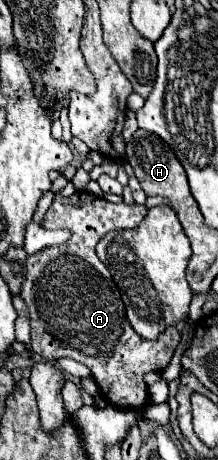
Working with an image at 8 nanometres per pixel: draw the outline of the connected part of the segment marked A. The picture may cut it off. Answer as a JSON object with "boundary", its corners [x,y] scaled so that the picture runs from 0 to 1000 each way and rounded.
{"boundary":[[[344,417],[317,430],[252,422],[243,443],[216,457],[188,491],[206,500],[307,496],[326,504],[326,517],[298,530],[271,530],[252,539],[197,539],[197,543],[124,557],[124,596],[115,596],[115,613],[96,617],[96,648],[115,652],[115,661],[133,670],[133,687],[142,687],[142,757],[151,757],[151,765],[170,765],[179,774],[197,774],[216,783],[335,778],[335,783],[362,783],[372,791],[408,796],[436,830],[463,843],[472,865],[509,883],[592,887],[592,891],[647,891],[674,883],[683,861],[674,861],[674,839],[656,830],[656,817],[665,817],[665,809],[693,809],[693,804],[729,809],[729,804],[766,800],[766,791],[784,787],[784,774],[830,739],[830,726],[803,709],[784,709],[784,713],[766,713],[766,722],[748,722],[748,730],[729,730],[729,739],[656,739],[656,730],[638,730],[601,713],[601,704],[573,687],[555,635],[518,617],[491,578],[445,561],[436,530],[500,500],[564,496],[564,491],[573,496],[638,491],[638,483],[665,474],[665,461],[674,461],[674,452],[656,443],[610,443],[610,448],[592,448],[573,439],[509,443],[408,417]]]}

